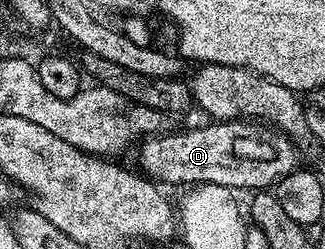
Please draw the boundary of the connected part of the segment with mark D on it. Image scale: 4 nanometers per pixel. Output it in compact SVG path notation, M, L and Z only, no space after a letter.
M209 120L206 123L206 126L197 126L194 130L177 130L174 134L158 132L146 137L142 141L145 143L137 150L140 173L162 183L210 182L227 186L234 192L261 192L298 169L298 143L288 138L282 130L274 130L272 126L257 120Z

